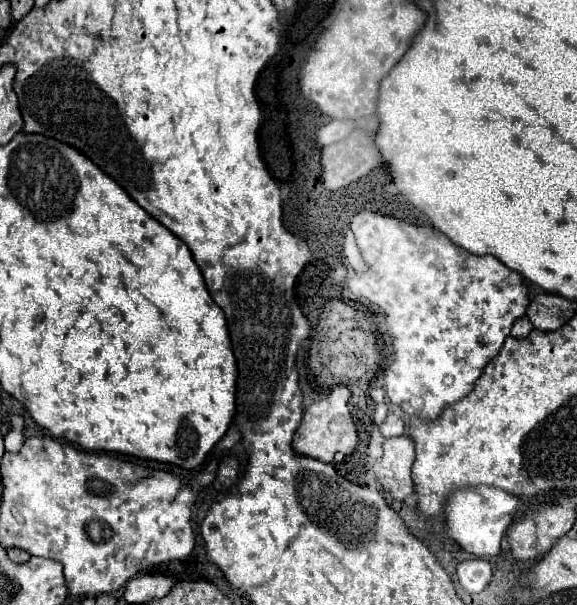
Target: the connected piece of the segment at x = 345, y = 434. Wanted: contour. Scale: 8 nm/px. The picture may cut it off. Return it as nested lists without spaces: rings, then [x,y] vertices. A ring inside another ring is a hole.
[[[335,386],[335,388],[331,388],[331,392],[325,398],[313,402],[305,410],[303,422],[299,424],[299,428],[293,436],[293,450],[301,456],[315,458],[321,462],[333,462],[333,456],[337,452],[351,454],[355,450],[359,438],[357,438],[357,430],[355,430],[355,424],[351,420],[351,414],[349,414],[349,406],[347,406],[349,398],[351,398],[349,388]]]

